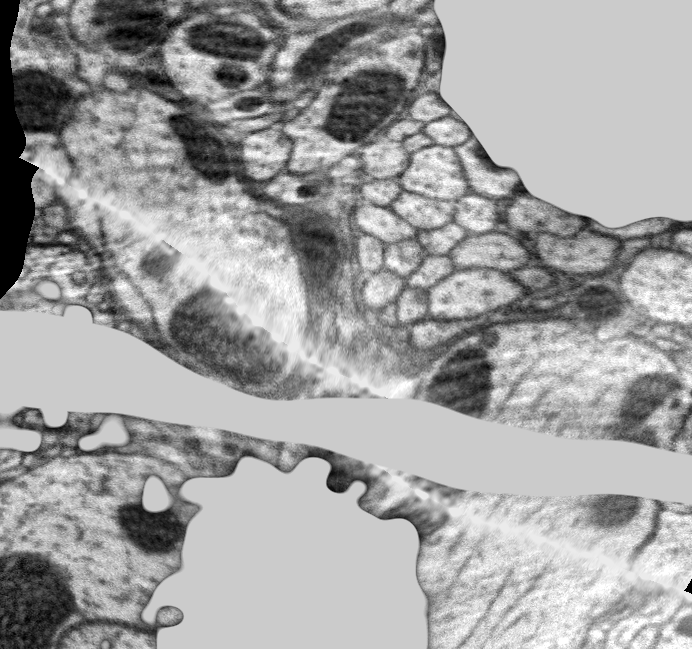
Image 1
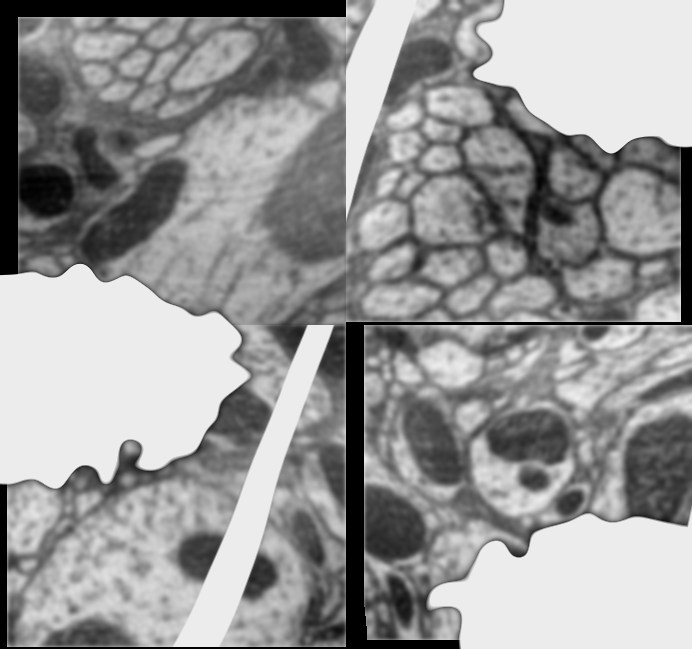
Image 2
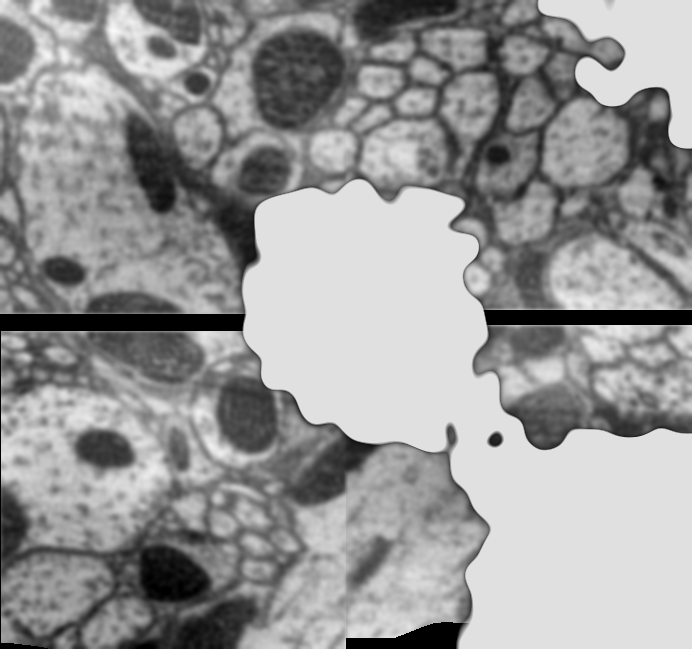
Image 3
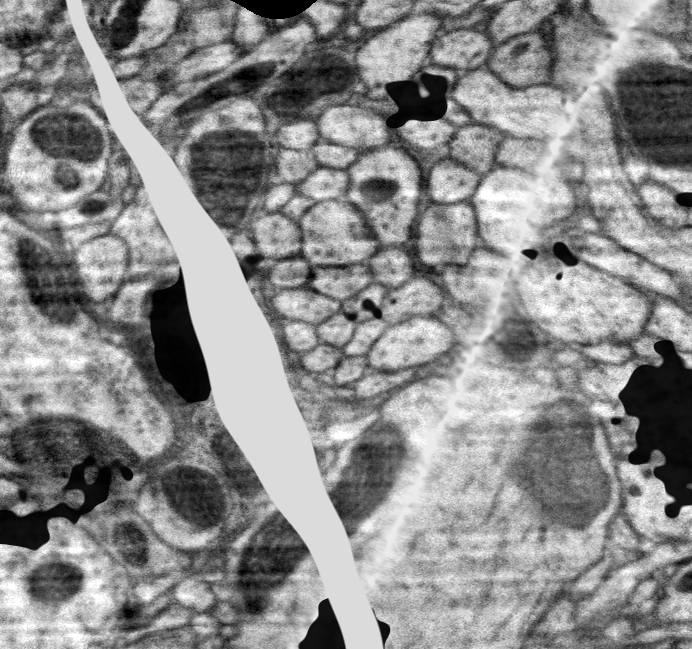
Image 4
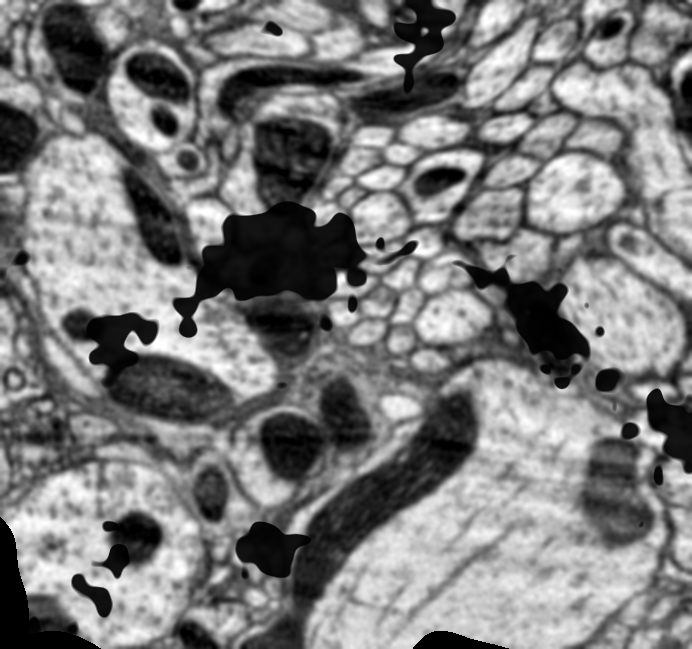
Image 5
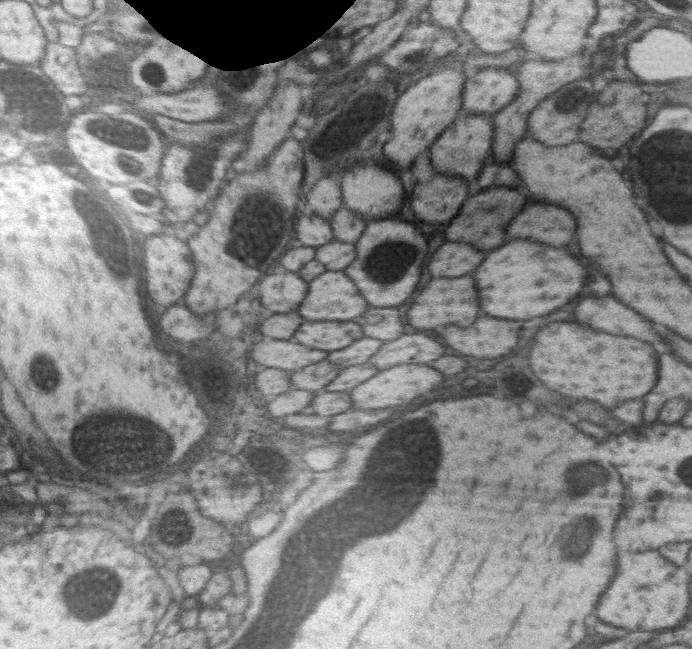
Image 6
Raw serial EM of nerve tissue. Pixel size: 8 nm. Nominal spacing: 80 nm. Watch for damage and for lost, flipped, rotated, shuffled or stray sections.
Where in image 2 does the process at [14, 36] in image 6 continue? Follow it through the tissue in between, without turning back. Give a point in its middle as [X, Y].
[446, 364]

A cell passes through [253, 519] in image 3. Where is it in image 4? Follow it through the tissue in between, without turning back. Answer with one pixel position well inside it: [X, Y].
[194, 592]

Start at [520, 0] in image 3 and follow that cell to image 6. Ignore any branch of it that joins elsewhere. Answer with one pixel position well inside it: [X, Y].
[466, 145]

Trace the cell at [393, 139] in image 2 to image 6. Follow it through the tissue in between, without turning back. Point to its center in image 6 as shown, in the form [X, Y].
[315, 232]

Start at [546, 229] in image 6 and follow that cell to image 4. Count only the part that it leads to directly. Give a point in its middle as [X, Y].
[532, 156]

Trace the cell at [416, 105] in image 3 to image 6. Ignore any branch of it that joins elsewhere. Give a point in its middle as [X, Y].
[336, 256]

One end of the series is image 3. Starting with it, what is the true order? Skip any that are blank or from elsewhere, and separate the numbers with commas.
3, 2, 4, 5, 1, 6

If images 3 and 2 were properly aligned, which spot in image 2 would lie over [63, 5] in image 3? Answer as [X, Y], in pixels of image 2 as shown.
[426, 473]

